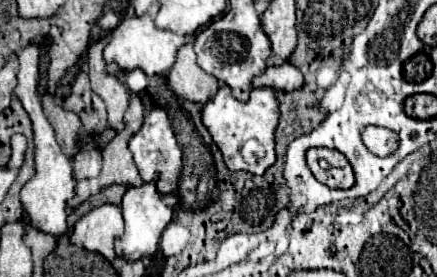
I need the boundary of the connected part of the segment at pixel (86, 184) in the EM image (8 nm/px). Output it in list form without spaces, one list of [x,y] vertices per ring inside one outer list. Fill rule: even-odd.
[[[81,179],[81,181],[77,181],[77,185],[75,185],[75,195],[67,201],[67,205],[69,205],[71,209],[77,207],[77,205],[83,203],[89,195],[93,195],[93,189],[95,189],[95,185],[93,185],[91,179]]]

